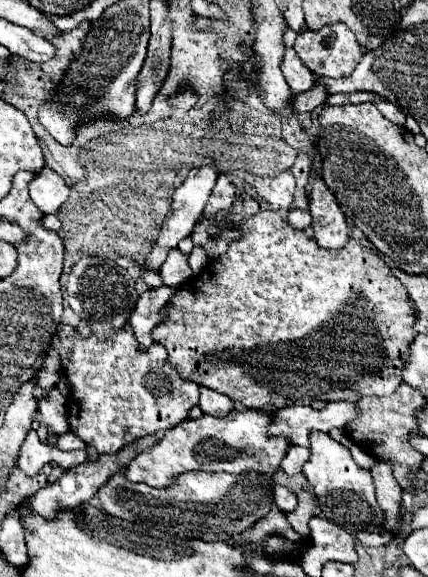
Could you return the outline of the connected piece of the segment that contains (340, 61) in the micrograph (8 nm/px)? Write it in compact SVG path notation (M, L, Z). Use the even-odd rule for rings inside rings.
M332 23L322 27L320 31L312 31L312 29L302 29L296 37L294 49L298 53L298 57L302 59L302 63L316 75L326 75L326 77L346 77L352 73L352 69L356 69L356 65L360 63L360 59L364 57L364 49L360 47L360 43L356 41L354 33L344 25L344 23Z

